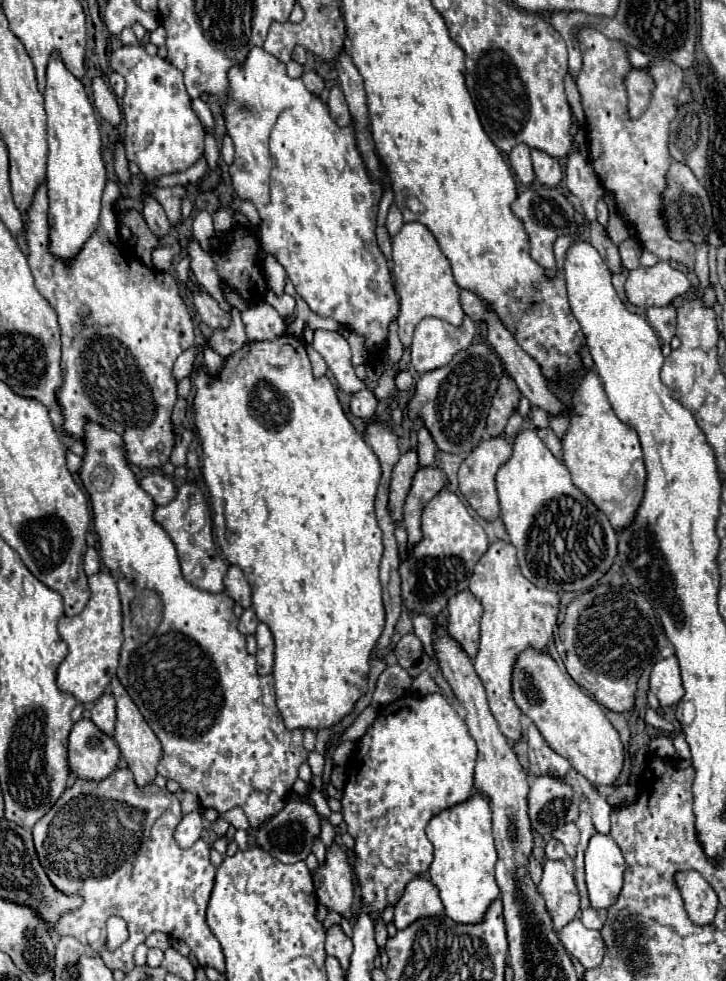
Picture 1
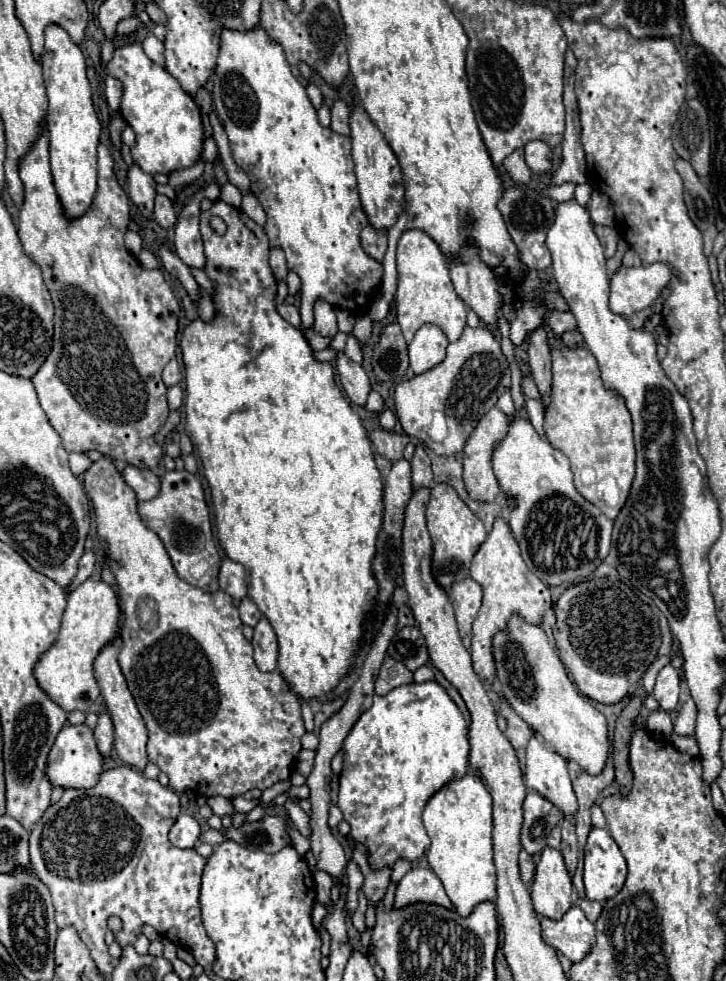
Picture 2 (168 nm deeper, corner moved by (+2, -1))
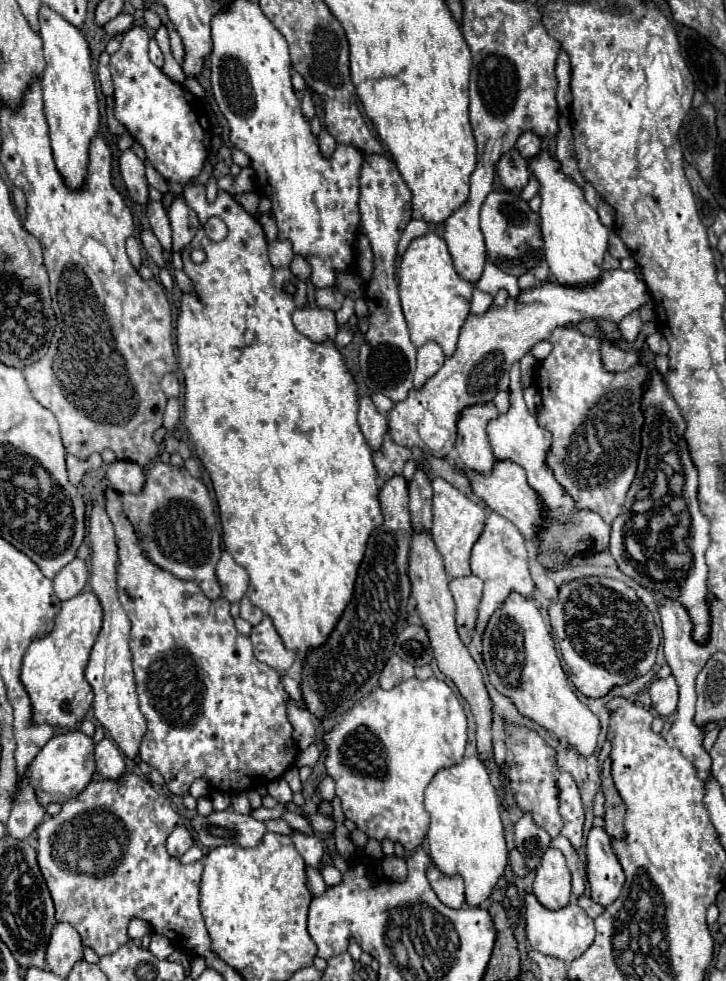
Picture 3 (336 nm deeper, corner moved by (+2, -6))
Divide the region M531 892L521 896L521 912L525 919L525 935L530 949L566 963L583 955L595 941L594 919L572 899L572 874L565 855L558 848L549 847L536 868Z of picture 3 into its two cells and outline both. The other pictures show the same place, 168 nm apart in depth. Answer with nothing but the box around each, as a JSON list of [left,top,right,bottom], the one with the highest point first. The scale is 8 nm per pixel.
[[532,847,572,910],[520,891,595,964]]

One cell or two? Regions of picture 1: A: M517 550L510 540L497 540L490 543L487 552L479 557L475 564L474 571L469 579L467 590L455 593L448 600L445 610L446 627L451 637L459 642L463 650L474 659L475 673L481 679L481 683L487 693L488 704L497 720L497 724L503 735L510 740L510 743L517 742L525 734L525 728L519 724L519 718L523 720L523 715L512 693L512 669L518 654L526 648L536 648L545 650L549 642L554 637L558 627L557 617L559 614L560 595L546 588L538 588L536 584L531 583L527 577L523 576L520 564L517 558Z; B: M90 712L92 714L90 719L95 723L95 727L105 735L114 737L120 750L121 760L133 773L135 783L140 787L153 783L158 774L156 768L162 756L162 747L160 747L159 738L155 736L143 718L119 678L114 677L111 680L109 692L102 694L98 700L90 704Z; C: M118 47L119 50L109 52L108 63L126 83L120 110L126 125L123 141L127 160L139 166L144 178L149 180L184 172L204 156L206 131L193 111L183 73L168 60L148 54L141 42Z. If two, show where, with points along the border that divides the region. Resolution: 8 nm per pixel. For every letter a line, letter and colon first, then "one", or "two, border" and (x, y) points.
A: two, border (468, 588), (480, 602), (483, 610), (479, 620), (479, 643), (474, 658)
B: two, border (109, 692), (114, 697), (115, 702), (114, 736)
C: one

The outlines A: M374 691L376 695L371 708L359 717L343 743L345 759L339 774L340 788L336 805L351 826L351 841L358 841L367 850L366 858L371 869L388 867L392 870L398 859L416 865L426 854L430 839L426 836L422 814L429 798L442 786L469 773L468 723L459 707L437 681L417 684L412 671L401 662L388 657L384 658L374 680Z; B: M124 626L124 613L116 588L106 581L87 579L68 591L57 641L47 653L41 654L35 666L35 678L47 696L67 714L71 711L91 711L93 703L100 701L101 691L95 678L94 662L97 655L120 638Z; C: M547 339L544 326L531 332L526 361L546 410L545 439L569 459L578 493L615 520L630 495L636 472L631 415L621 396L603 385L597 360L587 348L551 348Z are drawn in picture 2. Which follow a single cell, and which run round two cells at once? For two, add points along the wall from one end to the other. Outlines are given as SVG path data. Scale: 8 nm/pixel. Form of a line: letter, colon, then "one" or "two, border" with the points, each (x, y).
A: two, border (413, 682), (397, 685), (382, 695), (376, 694)
B: one
C: two, border (551, 348), (551, 391), (546, 409)

